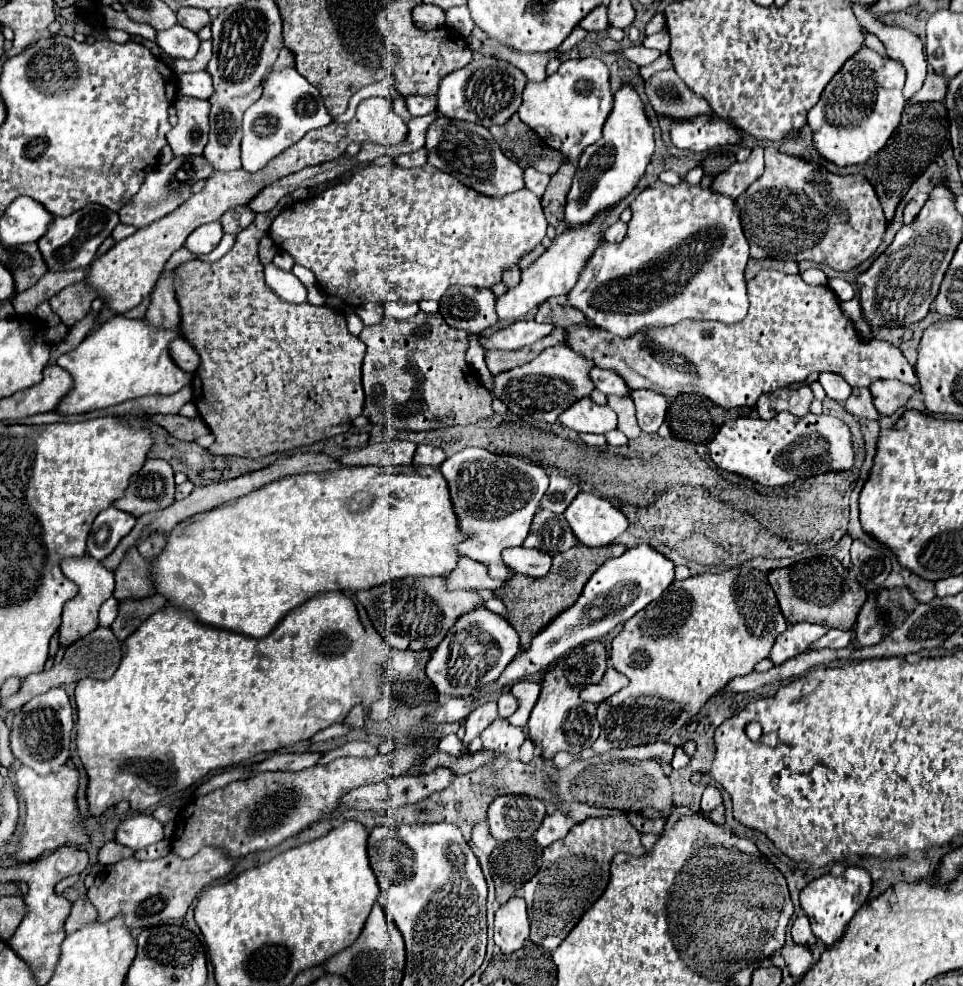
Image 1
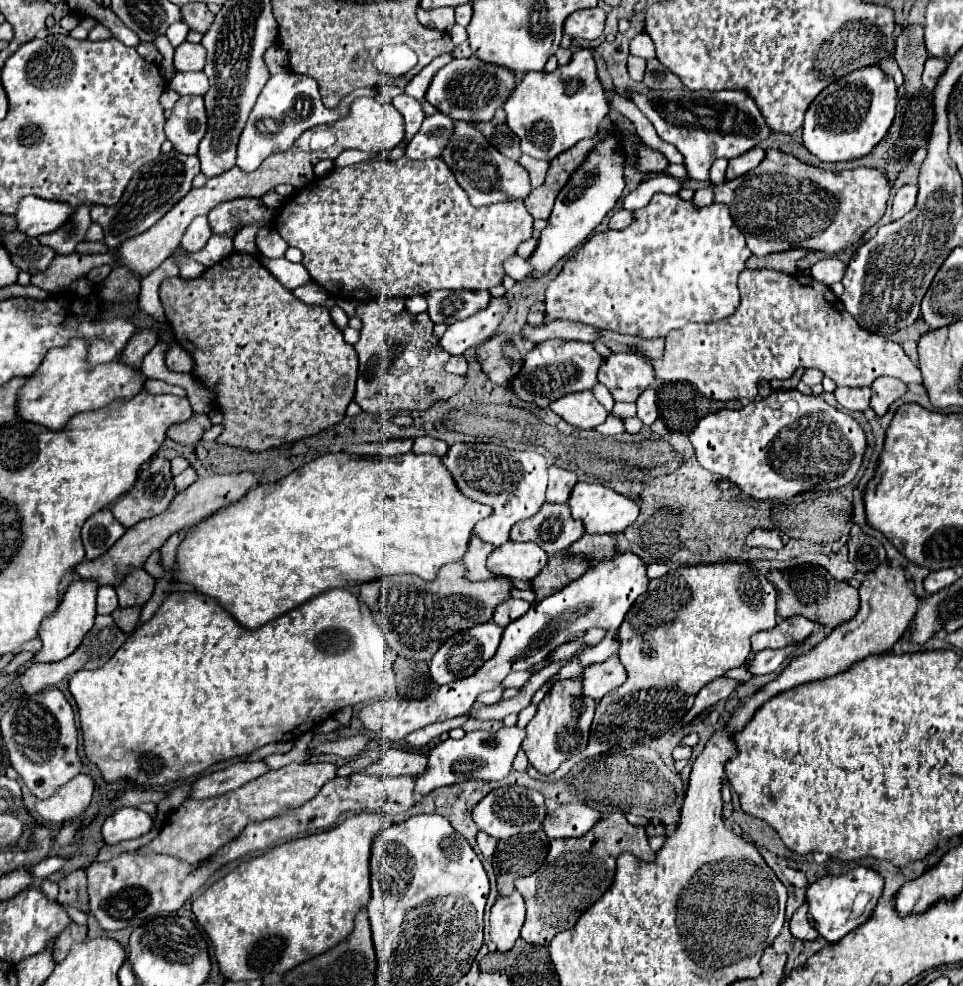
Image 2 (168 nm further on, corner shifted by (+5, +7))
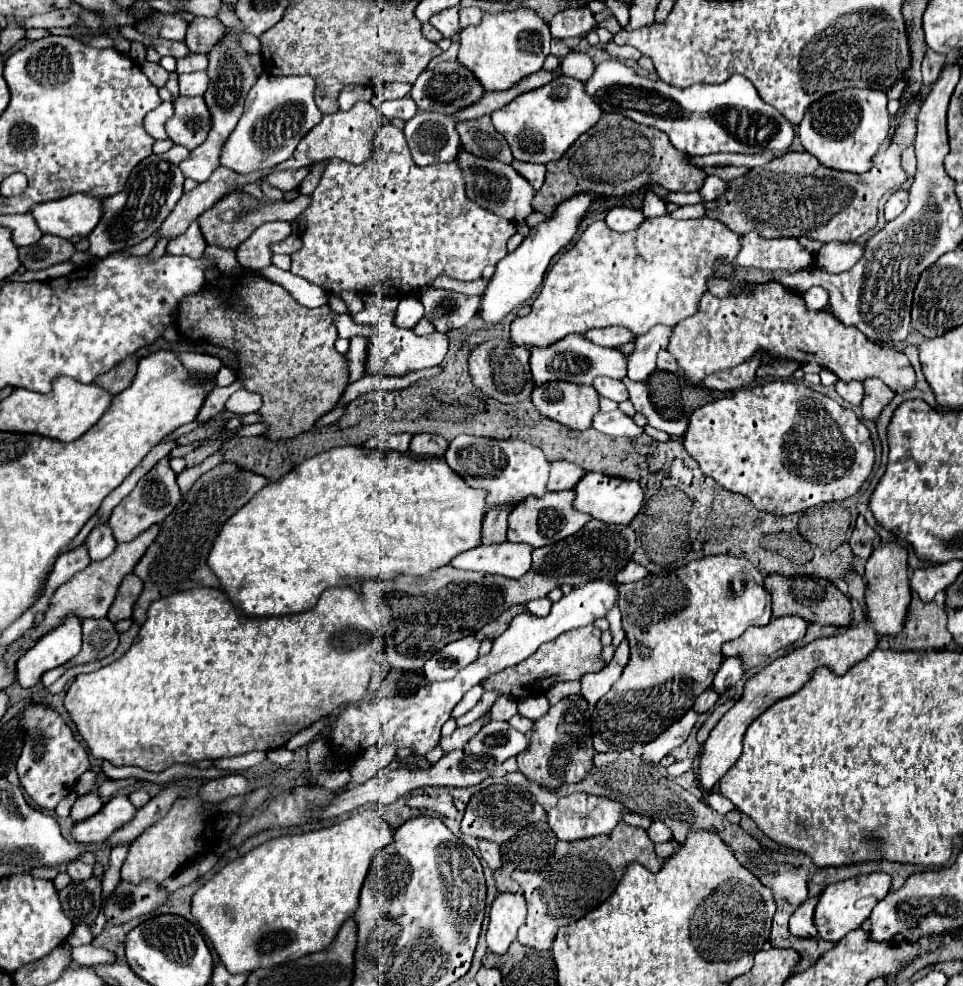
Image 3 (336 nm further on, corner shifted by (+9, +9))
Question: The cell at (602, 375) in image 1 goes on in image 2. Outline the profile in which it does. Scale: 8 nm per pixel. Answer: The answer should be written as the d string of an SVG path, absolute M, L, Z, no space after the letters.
M616 353L604 361L598 381L608 387L614 401L636 401L638 393L656 383L652 363L636 353Z

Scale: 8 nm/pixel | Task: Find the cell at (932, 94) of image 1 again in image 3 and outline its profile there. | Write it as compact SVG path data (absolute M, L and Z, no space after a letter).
M932 49L926 51L924 61L922 61L922 77L924 77L926 87L930 87L938 79L938 75L940 75L944 65L946 65L946 55L934 53Z

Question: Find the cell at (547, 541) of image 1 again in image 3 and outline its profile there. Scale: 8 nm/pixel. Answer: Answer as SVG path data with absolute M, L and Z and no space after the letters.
M562 491L562 493L546 493L540 499L526 499L520 507L516 507L508 517L508 541L512 543L530 543L532 547L546 547L554 545L568 535L574 535L580 531L592 517L578 513L572 507L574 493Z

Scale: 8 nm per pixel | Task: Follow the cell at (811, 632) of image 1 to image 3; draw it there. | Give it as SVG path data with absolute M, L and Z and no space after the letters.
M778 617L764 627L748 627L738 639L728 641L722 651L724 657L740 657L746 669L764 663L772 653L800 641L806 635L808 623L800 617Z

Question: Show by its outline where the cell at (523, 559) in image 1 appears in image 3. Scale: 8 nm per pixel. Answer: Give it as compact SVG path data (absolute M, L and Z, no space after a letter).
M510 541L492 547L478 545L476 549L464 551L460 557L452 559L450 565L520 579L532 567L532 547L528 543L510 543Z

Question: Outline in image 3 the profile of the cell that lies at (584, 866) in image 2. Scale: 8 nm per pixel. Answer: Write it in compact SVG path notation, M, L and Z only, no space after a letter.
M620 821L610 835L574 843L556 839L554 853L542 871L512 871L512 879L520 885L520 891L526 897L528 905L526 923L518 929L518 941L540 951L550 949L560 927L582 919L614 893L626 865L632 861L644 865L654 873L662 867L646 831L624 821Z

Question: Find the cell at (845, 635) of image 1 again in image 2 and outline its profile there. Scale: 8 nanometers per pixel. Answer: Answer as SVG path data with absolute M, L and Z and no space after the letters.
M788 645L788 647L776 649L776 651L764 649L764 651L756 653L756 655L752 655L750 661L748 661L748 671L750 671L750 675L764 675L764 673L776 671L776 669L782 665L782 661L794 651L794 647L796 647L796 645Z

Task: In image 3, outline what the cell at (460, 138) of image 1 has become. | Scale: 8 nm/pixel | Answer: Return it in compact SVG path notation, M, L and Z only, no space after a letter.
M460 145L460 153L456 157L456 163L464 175L468 199L476 201L480 207L484 207L496 215L502 215L506 219L512 219L512 221L522 221L532 213L530 201L534 197L534 189L512 165L498 163L498 161L490 161L490 165L488 165L486 159L480 159L480 157L468 153L462 145Z

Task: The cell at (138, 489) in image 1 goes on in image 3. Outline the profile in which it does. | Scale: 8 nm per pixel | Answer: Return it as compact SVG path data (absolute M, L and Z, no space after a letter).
M168 457L160 459L134 487L134 491L120 501L120 505L114 507L108 525L114 531L116 541L132 541L134 537L138 537L142 531L146 531L148 527L162 523L164 517L168 513L172 513L174 505L180 499L180 489L176 485L176 473L172 471L172 467L168 465Z

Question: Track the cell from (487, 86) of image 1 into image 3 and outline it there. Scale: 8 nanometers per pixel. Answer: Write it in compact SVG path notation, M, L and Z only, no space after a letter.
M448 61L448 63L438 63L434 69L426 69L416 83L412 85L412 99L416 101L418 109L422 111L440 111L448 117L454 117L460 109L470 107L472 103L476 103L482 95L486 93L486 89L482 87L482 83L472 75L472 71L468 71L466 67L462 67L460 61Z

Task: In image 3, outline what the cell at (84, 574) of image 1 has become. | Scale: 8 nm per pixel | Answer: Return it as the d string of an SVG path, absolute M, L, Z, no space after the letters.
M66 615L54 629L38 639L16 663L16 679L22 687L34 687L40 675L76 657L82 645L82 619Z

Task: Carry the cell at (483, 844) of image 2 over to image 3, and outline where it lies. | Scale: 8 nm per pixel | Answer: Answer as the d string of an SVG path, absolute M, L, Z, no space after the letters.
M478 839L478 849L480 849L480 853L482 853L482 857L490 869L500 867L500 849L496 843L486 841L486 839Z

